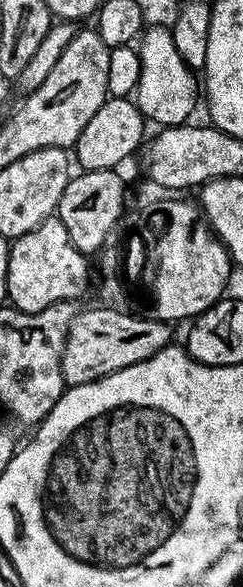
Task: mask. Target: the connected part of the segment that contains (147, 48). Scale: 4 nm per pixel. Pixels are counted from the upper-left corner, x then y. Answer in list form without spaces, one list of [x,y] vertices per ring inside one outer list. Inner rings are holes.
[[[164,25],[149,26],[143,32],[138,50],[141,75],[134,99],[143,118],[154,120],[163,127],[185,124],[195,101],[200,97],[200,85],[196,83],[195,72],[184,63],[176,49],[173,32]]]

